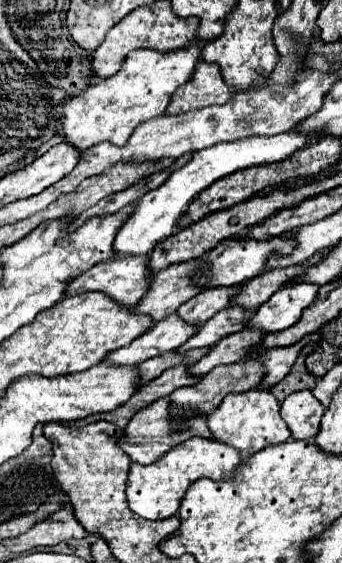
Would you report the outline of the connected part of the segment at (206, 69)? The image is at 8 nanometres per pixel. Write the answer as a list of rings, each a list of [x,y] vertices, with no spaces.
[[[199,61],[191,83],[185,83],[175,91],[171,105],[167,107],[167,115],[181,115],[209,105],[225,105],[231,101],[233,93],[235,89],[223,81],[217,63]]]

